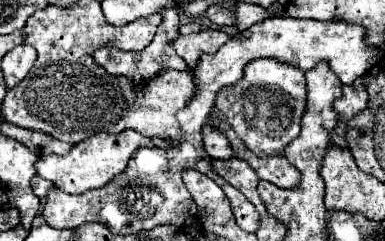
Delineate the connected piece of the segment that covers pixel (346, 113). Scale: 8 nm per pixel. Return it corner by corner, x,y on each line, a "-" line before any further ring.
356,79
354,85
342,85
342,91
344,91
344,97
338,99
334,107
336,107
336,113
340,115
340,123
344,125
348,119
352,119
352,115
360,113
366,107
368,95
364,91
362,79

